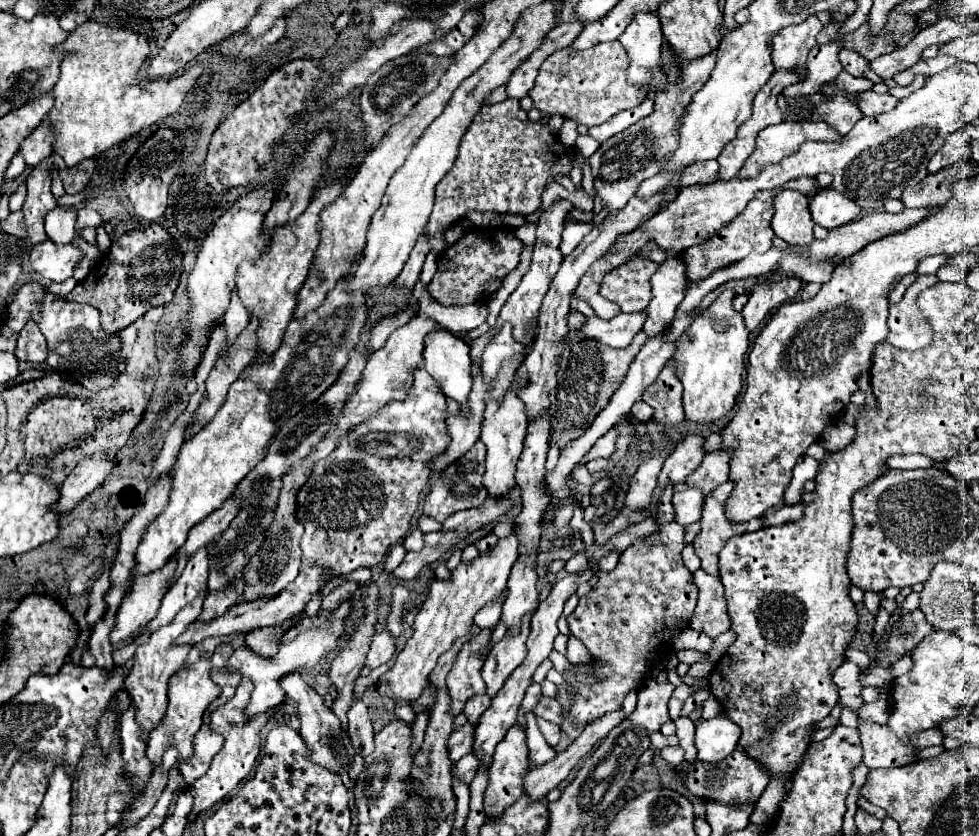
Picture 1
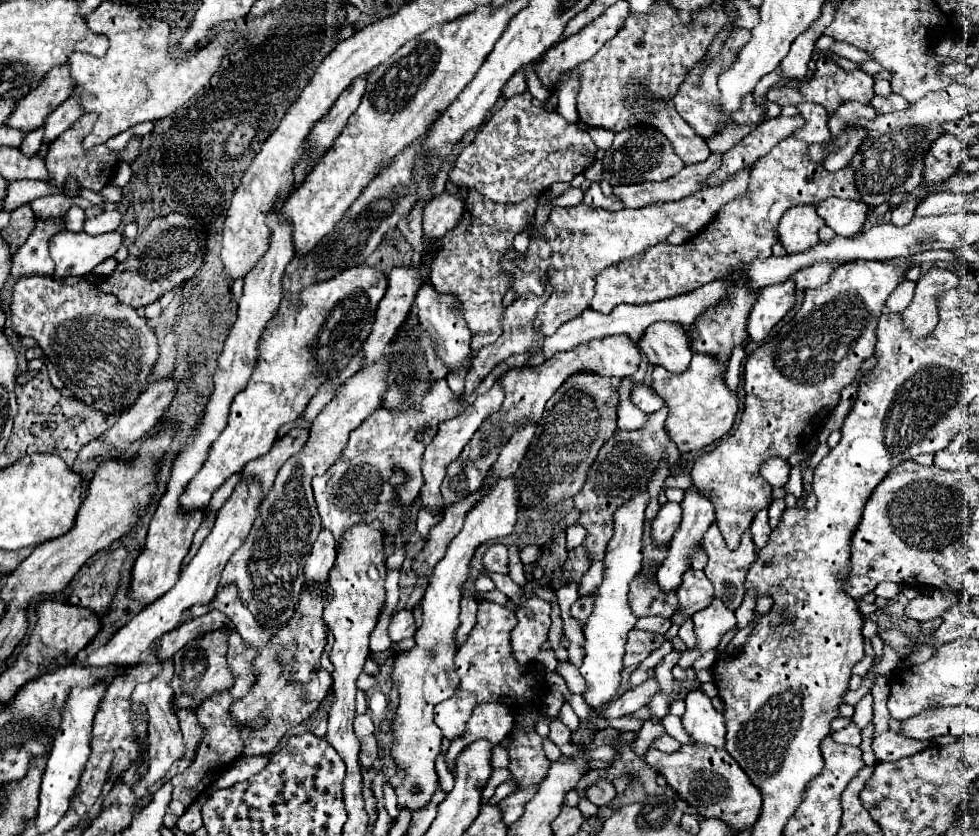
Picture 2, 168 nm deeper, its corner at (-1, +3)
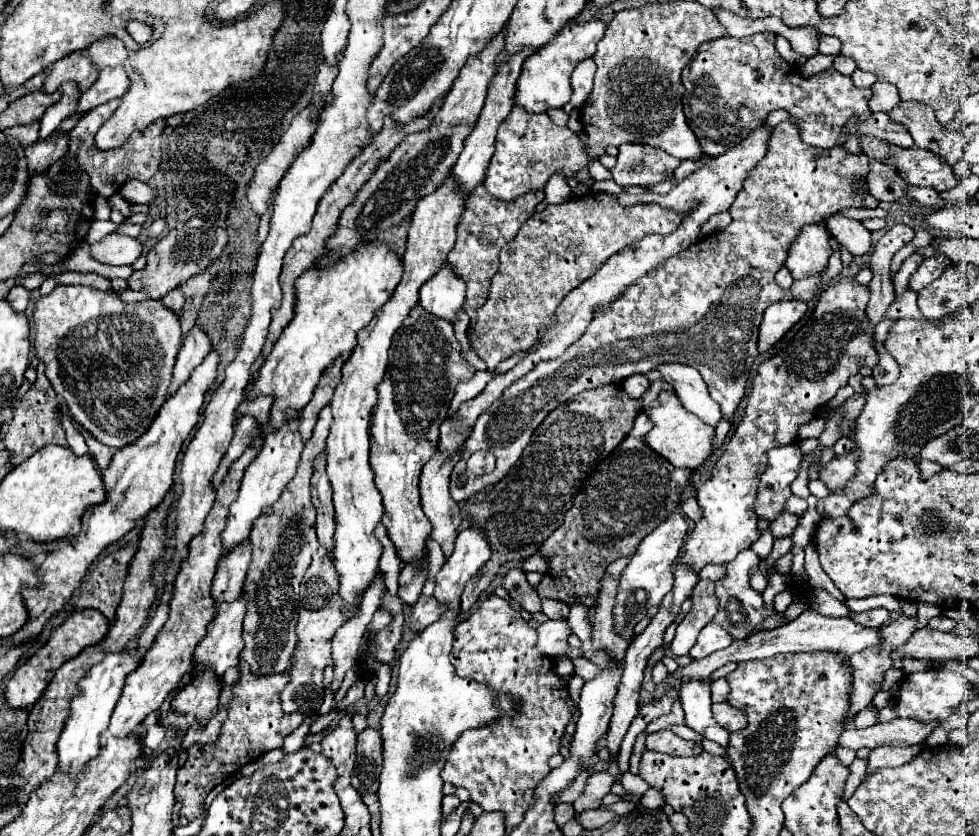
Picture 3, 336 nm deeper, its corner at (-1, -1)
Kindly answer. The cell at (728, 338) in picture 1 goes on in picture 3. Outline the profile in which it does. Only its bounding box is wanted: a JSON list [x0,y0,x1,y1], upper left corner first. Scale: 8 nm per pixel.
[646,390,716,468]

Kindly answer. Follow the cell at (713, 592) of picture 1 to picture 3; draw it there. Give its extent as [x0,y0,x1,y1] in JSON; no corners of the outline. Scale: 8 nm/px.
[690,622,732,658]

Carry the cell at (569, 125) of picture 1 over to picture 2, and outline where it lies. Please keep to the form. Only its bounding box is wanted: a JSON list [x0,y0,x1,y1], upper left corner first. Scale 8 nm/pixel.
[558,70,580,124]

